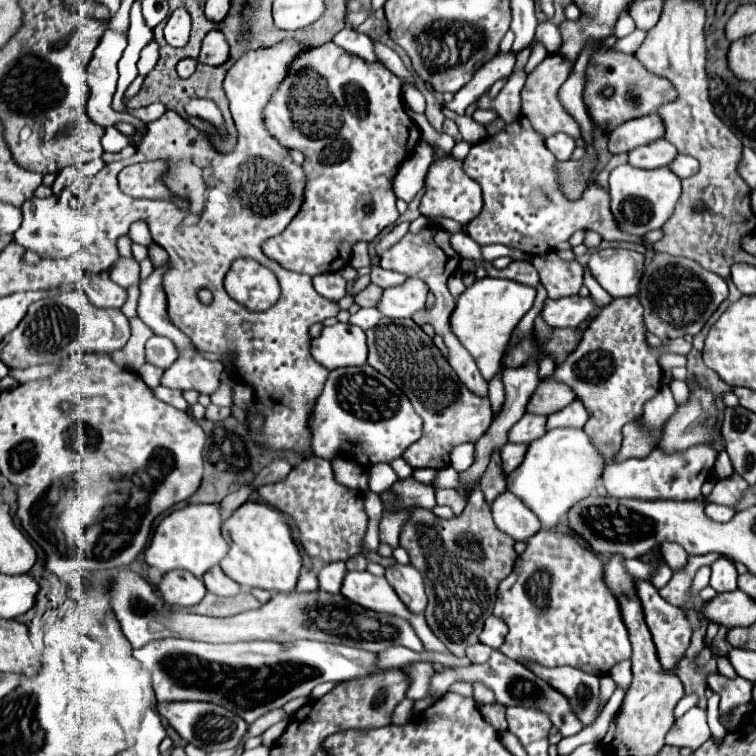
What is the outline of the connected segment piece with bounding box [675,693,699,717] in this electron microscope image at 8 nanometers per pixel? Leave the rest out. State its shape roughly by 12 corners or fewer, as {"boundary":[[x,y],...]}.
{"boundary":[[683,695],[675,707],[675,717],[681,717],[695,701],[699,701],[697,695]]}

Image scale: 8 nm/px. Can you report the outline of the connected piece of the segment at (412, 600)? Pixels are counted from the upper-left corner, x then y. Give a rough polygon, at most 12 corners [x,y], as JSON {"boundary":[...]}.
{"boundary":[[413,565],[385,569],[385,579],[411,613],[423,613],[427,595]]}

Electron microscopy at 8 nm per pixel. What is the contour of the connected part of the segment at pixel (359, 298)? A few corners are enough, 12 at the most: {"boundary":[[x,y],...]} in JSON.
{"boundary":[[369,283],[355,295],[359,307],[375,307],[383,289]]}

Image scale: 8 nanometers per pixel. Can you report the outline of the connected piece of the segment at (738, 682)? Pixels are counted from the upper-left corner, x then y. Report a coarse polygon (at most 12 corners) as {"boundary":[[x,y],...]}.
{"boundary":[[709,675],[721,697],[721,713],[749,703],[753,683],[742,677]]}

